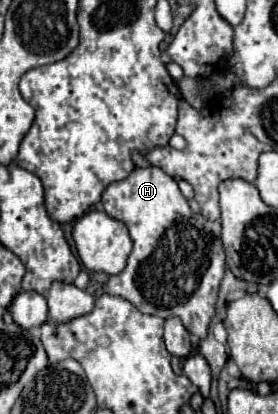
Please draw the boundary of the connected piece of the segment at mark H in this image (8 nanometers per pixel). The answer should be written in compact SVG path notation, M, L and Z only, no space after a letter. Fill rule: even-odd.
M157 166L137 168L129 178L113 182L103 192L101 202L107 214L127 222L127 228L133 240L133 252L129 254L127 268L121 274L111 276L109 282L103 284L103 292L127 298L143 314L153 314L161 318L179 316L185 328L193 336L205 338L209 322L215 314L219 282L225 272L225 248L221 242L221 222L211 222L201 214L193 214L177 182Z

